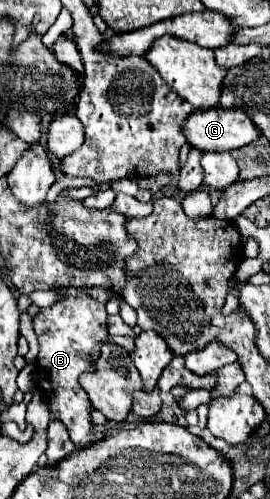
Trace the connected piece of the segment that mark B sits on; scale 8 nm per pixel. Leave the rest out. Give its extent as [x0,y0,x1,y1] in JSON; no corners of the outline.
[34,288,108,448]

